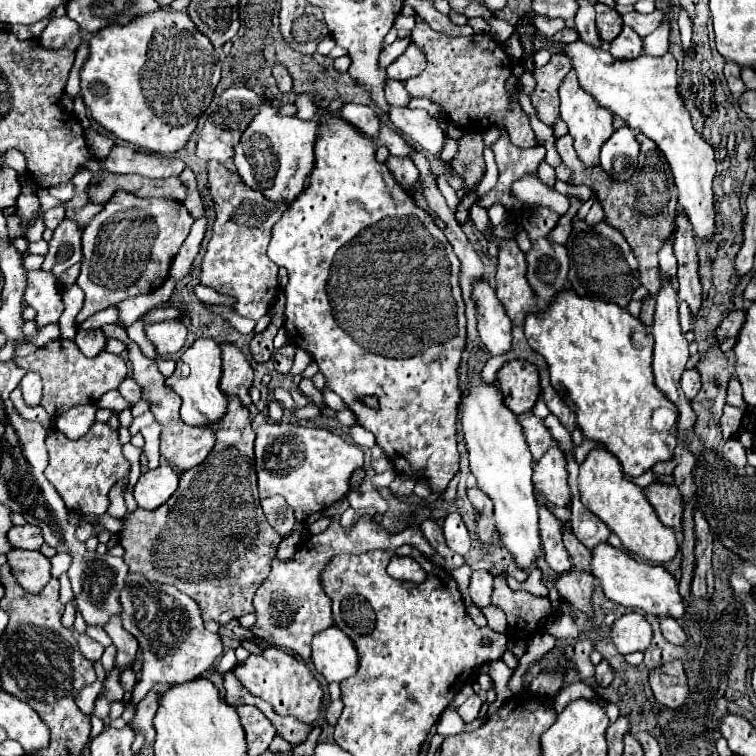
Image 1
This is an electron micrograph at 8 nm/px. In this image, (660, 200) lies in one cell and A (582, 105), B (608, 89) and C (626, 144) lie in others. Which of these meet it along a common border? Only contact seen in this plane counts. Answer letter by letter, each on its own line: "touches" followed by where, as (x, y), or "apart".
A: touches (576, 152)
B: touches (667, 163)
C: touches (637, 157)

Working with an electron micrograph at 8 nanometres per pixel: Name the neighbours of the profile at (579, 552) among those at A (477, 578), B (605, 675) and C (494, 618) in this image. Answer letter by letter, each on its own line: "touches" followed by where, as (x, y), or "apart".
A: apart
B: apart
C: apart

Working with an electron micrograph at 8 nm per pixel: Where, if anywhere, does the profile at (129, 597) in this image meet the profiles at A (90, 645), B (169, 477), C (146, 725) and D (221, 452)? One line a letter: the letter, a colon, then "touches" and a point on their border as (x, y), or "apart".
A: apart
B: apart
C: touches (145, 696)
D: touches (175, 588)

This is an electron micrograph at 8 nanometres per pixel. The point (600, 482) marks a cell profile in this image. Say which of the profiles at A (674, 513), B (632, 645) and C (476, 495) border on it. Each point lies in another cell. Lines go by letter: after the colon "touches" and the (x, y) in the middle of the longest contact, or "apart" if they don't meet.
A: touches (657, 514)
B: apart
C: apart

